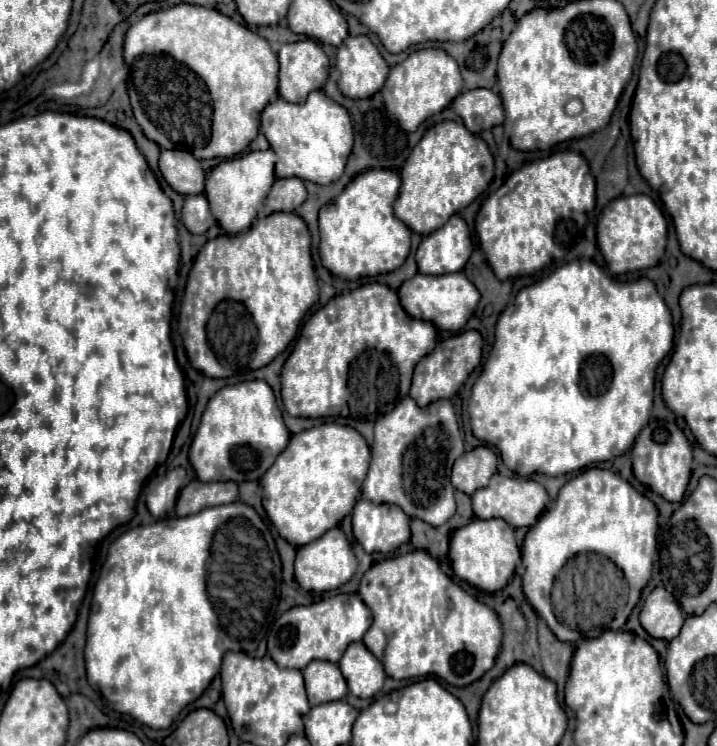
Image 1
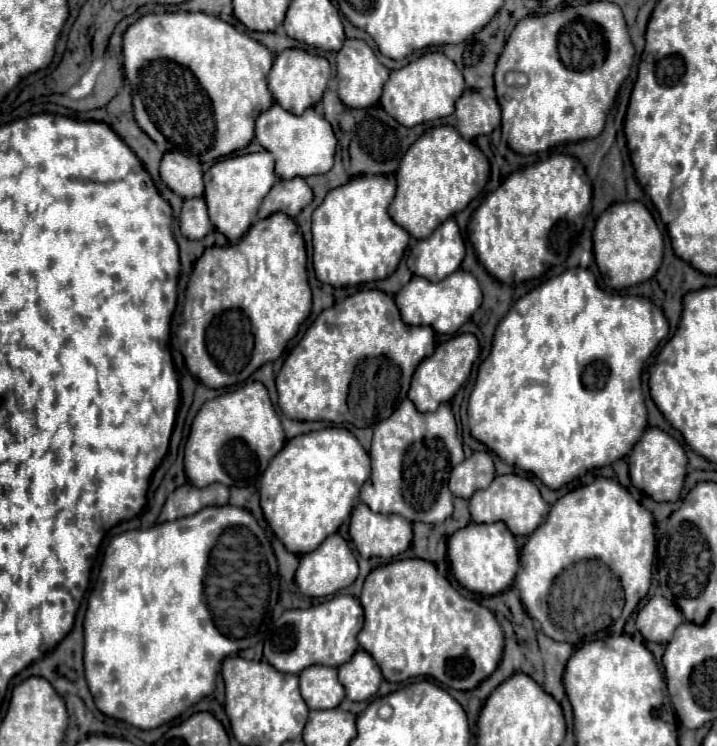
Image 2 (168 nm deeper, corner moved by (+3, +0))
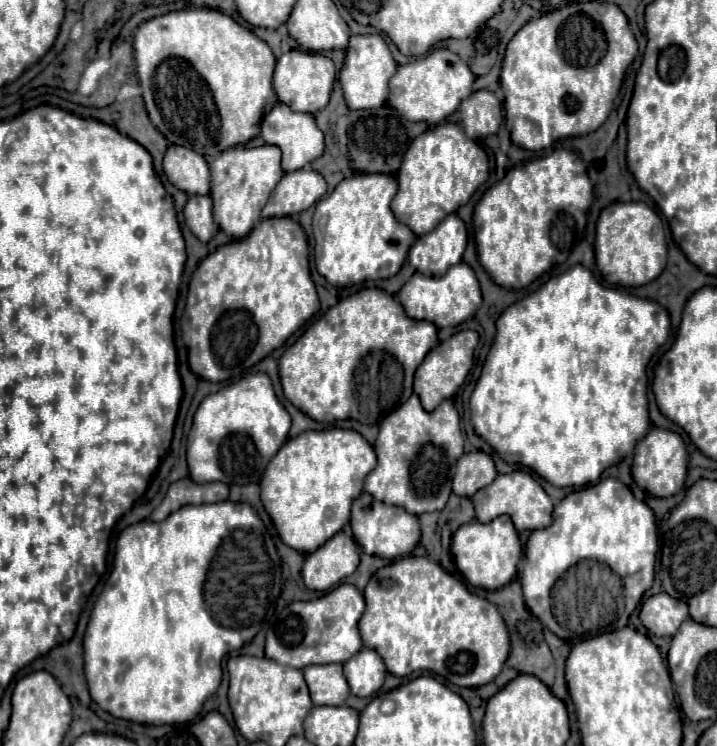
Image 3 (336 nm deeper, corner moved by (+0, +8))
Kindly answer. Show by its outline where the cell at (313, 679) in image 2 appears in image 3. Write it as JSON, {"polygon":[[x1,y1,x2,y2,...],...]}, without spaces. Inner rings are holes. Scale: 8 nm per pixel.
{"polygon":[[342,664,308,666,302,670,314,704,344,704,350,694,348,682,342,674]]}

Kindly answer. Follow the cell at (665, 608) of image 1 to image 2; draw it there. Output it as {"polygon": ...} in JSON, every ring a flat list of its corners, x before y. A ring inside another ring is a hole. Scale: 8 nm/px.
{"polygon":[[653,596,637,614,637,630,645,640,657,644,667,644,673,638,675,628,683,622,681,610,663,596]]}

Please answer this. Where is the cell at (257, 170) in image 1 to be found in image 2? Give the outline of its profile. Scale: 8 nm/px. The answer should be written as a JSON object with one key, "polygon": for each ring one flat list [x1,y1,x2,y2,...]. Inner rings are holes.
{"polygon":[[261,150,257,154,243,154,243,156,231,156,217,164,213,164,205,172,205,202,209,208,209,218,213,226,231,242,237,244,241,236,253,226,257,220,257,210,261,206,261,200,273,188,277,182,277,176,273,172,273,156,267,150]]}

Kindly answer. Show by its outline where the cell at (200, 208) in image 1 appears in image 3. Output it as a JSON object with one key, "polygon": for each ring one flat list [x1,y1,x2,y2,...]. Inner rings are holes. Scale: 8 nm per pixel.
{"polygon":[[190,196,184,206,184,220,190,232,206,244,214,234,210,196]]}

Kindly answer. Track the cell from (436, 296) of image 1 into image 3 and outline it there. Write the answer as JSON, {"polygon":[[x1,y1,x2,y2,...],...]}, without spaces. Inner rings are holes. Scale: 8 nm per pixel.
{"polygon":[[460,262,440,278,428,278,416,272,398,292,398,300,410,318,428,320,438,328,446,328,446,326,458,326,464,320,468,320,482,304,482,292,474,270,466,262]]}

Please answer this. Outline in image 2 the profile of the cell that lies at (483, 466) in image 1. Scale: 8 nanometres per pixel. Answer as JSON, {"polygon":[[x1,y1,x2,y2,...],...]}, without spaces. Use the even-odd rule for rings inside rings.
{"polygon":[[475,452,471,458,465,458,457,468,453,468,449,478,449,490,453,496,471,498,475,490,487,488,495,478,493,460,487,452]]}

